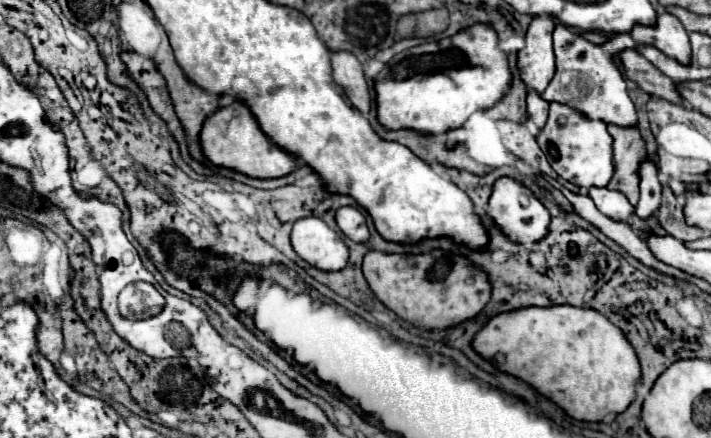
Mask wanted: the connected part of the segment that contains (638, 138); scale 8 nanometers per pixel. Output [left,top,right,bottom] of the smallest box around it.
[608,126,646,206]

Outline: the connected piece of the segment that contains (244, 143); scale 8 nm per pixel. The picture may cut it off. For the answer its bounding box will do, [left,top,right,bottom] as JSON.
[200,100,298,178]

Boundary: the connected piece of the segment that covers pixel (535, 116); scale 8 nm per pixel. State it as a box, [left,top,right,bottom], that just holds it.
[528,90,550,128]

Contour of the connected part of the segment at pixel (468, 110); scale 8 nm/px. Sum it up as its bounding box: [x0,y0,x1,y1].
[374,24,512,134]

